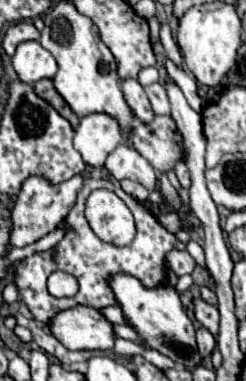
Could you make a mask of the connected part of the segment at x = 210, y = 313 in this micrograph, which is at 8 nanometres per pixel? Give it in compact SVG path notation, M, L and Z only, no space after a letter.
M201 297L193 299L193 309L195 309L195 319L207 331L211 331L211 335L217 335L217 331L219 331L219 311L213 305L205 303Z

